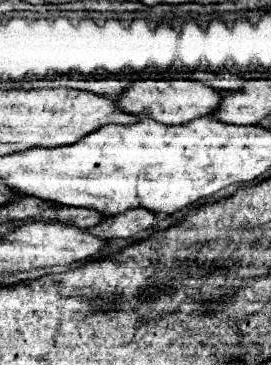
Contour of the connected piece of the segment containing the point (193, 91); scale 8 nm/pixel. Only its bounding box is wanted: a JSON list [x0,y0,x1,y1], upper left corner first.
[119,80,223,124]

